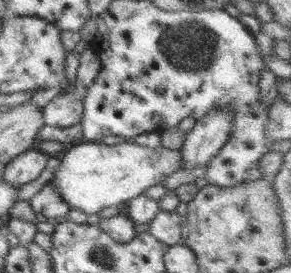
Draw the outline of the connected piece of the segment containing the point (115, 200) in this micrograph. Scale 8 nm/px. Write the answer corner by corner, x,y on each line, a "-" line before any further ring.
102,141
71,144
61,154
58,170
54,172
52,185
61,194
70,209
80,209
87,216
98,213
104,207
120,205
128,199
144,194
172,172
183,169
183,155
180,150
166,146
149,148
136,142
106,145

